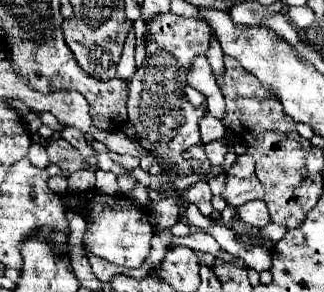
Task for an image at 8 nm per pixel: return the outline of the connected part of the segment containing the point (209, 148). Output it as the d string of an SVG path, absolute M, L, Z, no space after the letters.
M217 139L217 141L211 141L211 143L205 143L203 147L205 147L207 159L209 159L211 165L221 165L223 159L225 159L225 155L227 155L227 151L229 151L229 147L227 147L227 143L225 143L223 139Z

